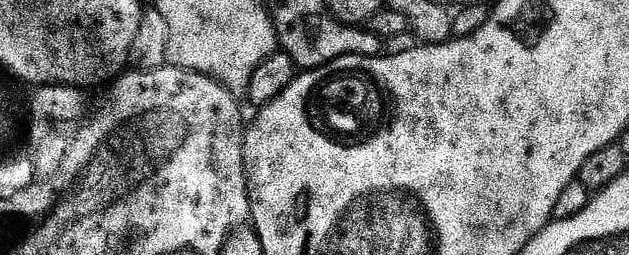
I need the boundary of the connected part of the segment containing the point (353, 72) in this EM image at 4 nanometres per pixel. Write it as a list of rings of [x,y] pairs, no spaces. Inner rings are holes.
[[[350,55],[347,61],[312,68],[313,83],[309,83],[309,91],[305,91],[301,111],[305,111],[305,123],[309,123],[321,139],[329,139],[333,147],[365,147],[365,143],[373,143],[377,135],[385,135],[385,131],[397,123],[397,95],[393,95],[393,87],[381,79],[377,67],[381,67],[380,57]]]

